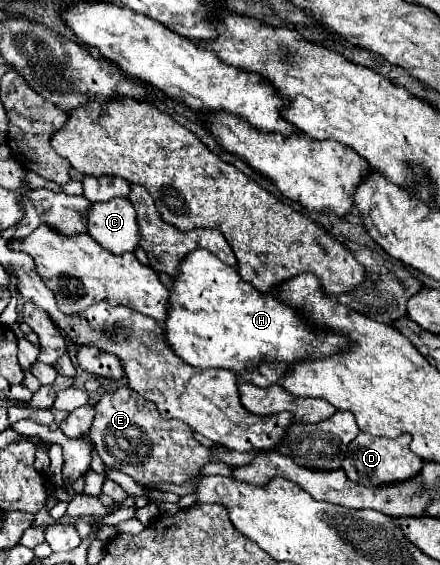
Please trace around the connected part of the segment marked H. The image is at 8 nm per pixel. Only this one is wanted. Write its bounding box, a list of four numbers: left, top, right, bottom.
[160,249,348,373]

